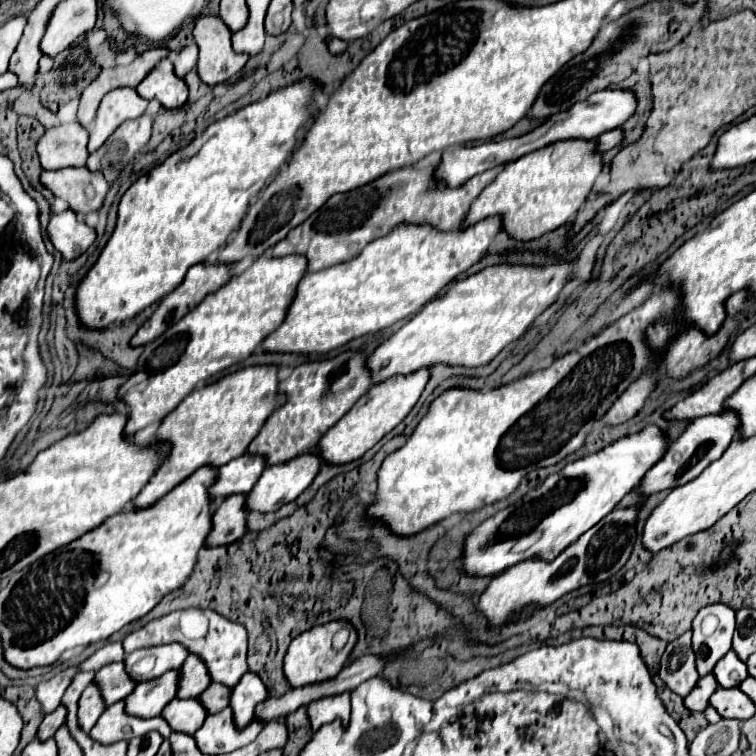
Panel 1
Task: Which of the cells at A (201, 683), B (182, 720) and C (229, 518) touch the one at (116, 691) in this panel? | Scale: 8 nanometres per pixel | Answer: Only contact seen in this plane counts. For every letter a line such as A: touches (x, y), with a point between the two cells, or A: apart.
A: apart
B: apart
C: apart

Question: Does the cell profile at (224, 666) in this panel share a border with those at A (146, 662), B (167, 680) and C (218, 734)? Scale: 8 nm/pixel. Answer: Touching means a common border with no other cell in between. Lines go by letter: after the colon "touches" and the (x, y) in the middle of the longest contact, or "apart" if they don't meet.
A: touches (160, 644)
B: apart
C: apart

